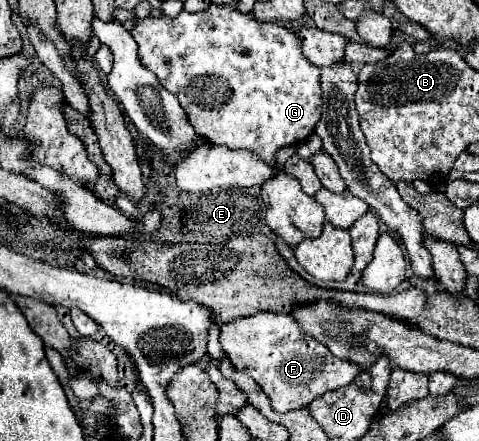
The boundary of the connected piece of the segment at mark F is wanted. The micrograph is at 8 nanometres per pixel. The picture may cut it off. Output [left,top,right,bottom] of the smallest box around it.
[219,313,361,413]

